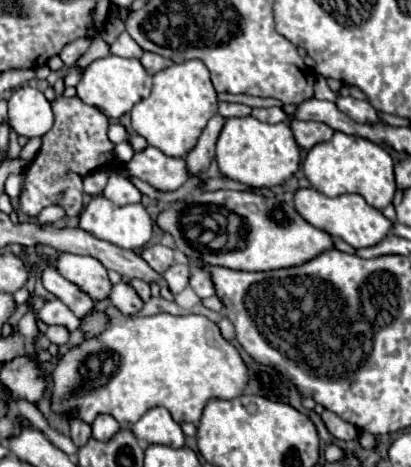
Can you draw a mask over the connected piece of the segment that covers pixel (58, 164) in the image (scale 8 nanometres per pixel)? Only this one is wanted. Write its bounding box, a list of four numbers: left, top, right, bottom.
[20,96,114,216]

